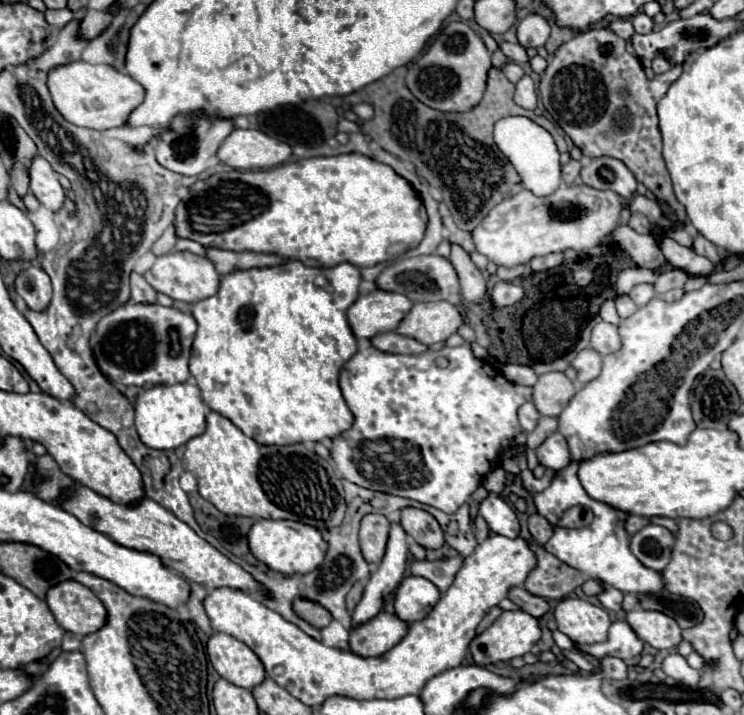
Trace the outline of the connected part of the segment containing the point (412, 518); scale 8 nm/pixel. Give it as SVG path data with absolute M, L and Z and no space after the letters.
M405 507L401 511L401 525L409 537L413 537L425 549L441 549L445 539L443 531L433 515L423 509Z

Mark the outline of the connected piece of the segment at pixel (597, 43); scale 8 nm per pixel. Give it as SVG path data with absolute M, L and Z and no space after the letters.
M591 29L587 33L581 33L573 37L571 41L563 43L557 53L549 59L549 65L545 73L541 75L541 101L545 109L553 115L553 119L561 125L561 129L573 139L573 143L583 151L587 157L601 157L609 155L619 161L623 161L637 181L641 181L659 201L665 201L679 221L685 221L685 209L675 199L671 177L665 169L665 161L661 155L661 131L659 131L659 117L657 117L657 103L669 89L673 81L677 81L681 75L681 65L675 65L667 73L659 75L657 81L647 81L641 61L627 51L627 43L617 37L611 29Z

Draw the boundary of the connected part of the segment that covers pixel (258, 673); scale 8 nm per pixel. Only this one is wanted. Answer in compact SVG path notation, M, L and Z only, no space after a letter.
M215 633L207 643L207 653L215 671L237 687L253 689L267 677L265 667L253 649L227 633Z

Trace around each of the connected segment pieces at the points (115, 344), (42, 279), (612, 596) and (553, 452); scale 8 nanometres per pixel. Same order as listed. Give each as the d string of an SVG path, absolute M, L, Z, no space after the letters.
M125 303L97 323L91 339L99 367L123 385L183 383L189 377L189 351L197 323L189 313L163 305Z
M31 265L17 275L15 291L23 297L27 307L43 311L51 301L51 279L45 269Z
M605 587L605 591L599 595L599 601L601 605L607 609L607 611L615 611L619 613L623 607L623 591L617 591L615 587Z
M553 433L549 435L537 449L535 449L537 461L539 465L543 465L545 469L551 469L553 473L561 473L573 459L569 455L569 447L567 441L561 433Z

